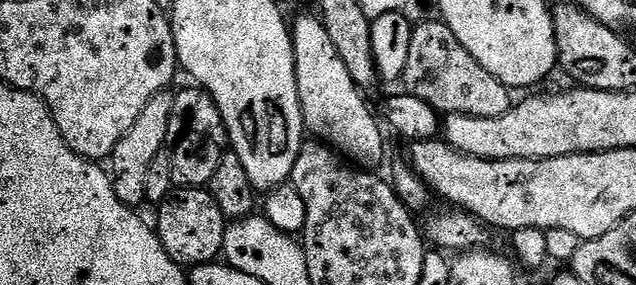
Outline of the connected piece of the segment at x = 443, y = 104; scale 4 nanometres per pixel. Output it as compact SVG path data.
M440 18L425 20L414 27L411 46L407 50L407 62L403 77L404 91L415 98L423 98L427 106L450 116L474 116L475 118L495 118L507 114L515 100L495 74L487 74L471 54L455 38L455 34Z

